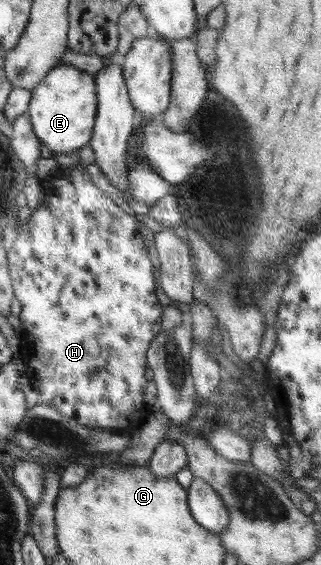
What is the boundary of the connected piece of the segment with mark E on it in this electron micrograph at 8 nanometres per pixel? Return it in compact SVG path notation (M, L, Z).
M73 65L56 66L31 91L31 104L26 113L30 117L34 135L53 155L76 152L94 135L95 120L98 118L94 77Z

